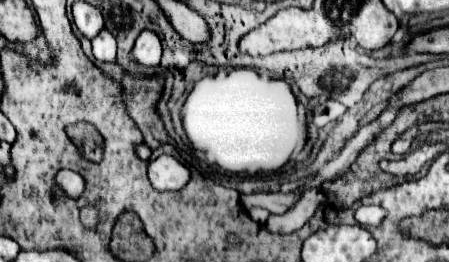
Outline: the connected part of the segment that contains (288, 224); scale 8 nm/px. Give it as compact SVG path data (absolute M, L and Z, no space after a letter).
M316 188L309 189L300 196L292 210L288 210L282 216L270 216L264 226L270 228L270 232L274 234L292 234L314 216L318 206L323 202L326 202L326 198L321 190L318 192Z

